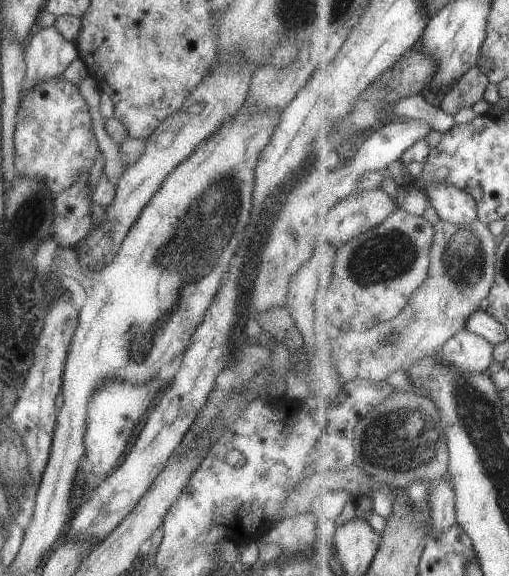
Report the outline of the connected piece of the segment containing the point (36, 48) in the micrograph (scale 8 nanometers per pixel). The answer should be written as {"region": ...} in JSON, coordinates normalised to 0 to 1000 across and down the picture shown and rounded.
{"region":[[[104,43],[79,49],[45,85],[49,127],[39,172],[71,146],[120,132],[122,123],[155,97],[147,75],[126,69]]]}

